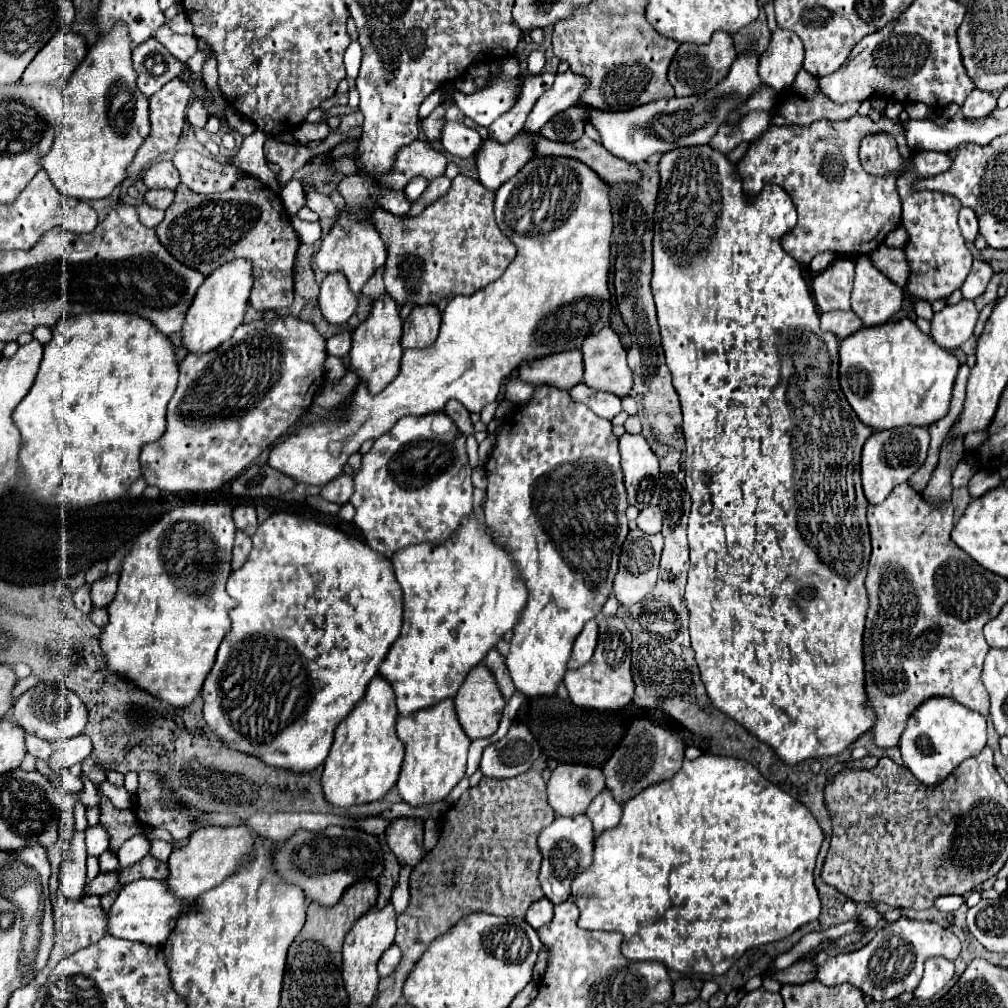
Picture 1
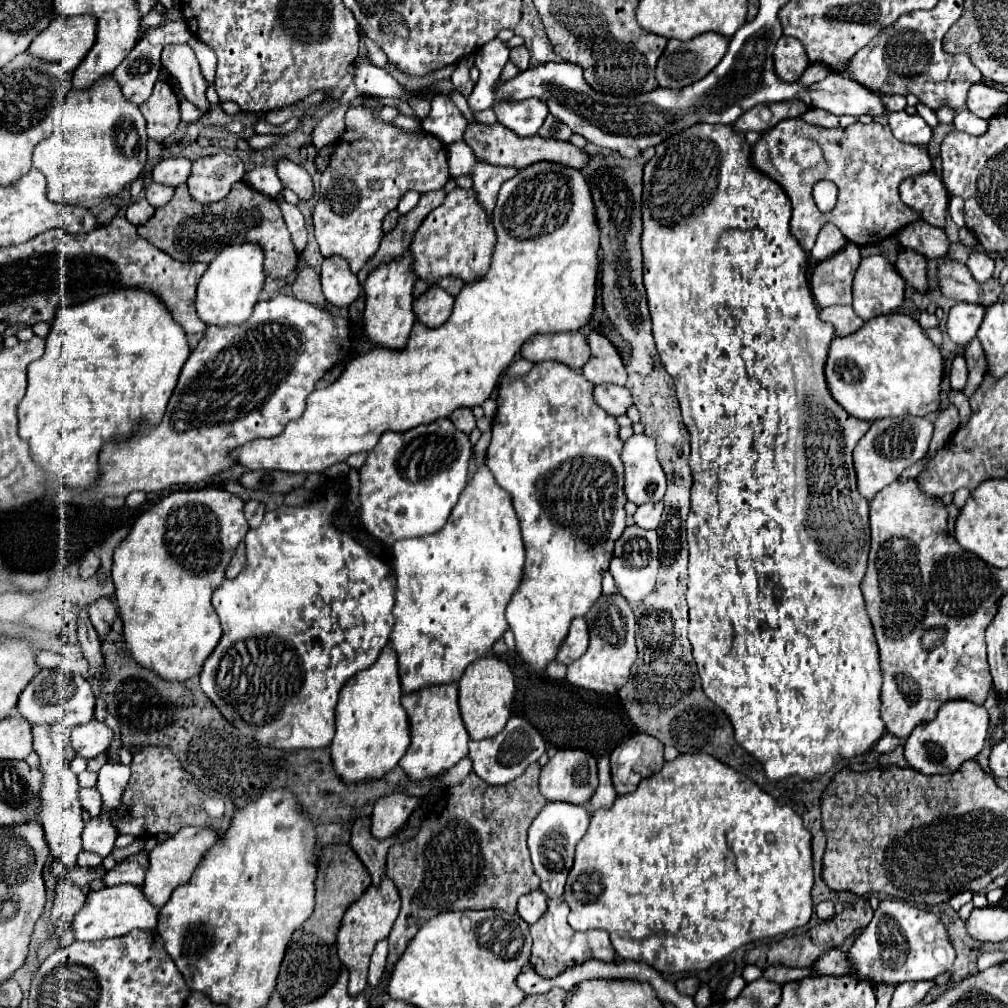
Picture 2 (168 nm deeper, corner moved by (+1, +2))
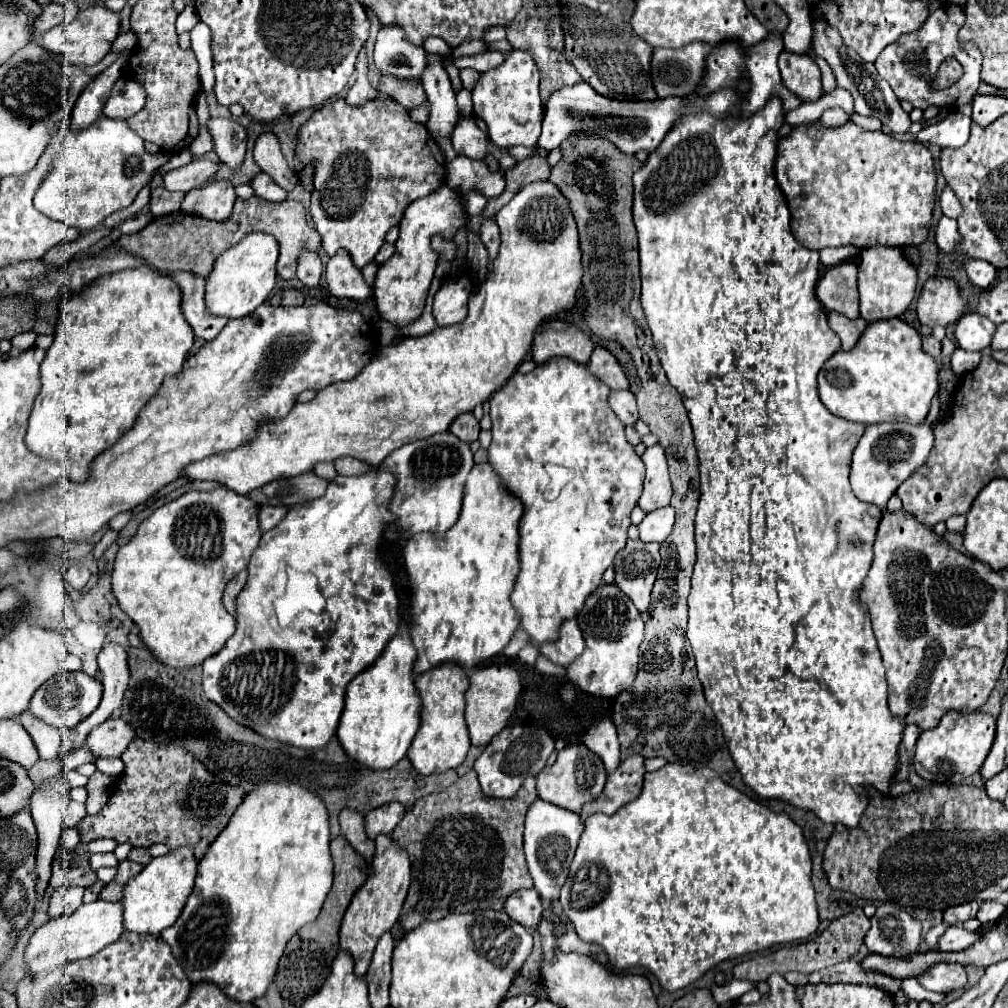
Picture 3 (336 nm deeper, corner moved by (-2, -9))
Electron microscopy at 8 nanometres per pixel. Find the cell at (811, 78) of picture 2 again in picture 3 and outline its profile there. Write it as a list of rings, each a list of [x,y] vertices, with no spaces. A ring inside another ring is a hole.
[[[814,57],[820,71],[822,71],[822,87],[824,87],[824,93],[830,93],[834,87],[836,87],[836,77],[834,77],[834,71],[830,69],[830,65],[822,59],[822,57]]]

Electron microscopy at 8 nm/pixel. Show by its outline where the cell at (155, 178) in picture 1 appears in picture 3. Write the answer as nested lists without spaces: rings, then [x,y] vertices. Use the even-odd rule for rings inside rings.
[[[194,159],[188,165],[182,165],[164,177],[164,187],[168,191],[184,191],[188,193],[190,189],[200,187],[208,179],[212,179],[218,171],[218,163],[208,161],[208,159]]]

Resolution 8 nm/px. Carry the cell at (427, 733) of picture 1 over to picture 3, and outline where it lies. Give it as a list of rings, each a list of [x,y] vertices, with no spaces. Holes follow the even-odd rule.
[[[442,663],[416,677],[416,687],[422,697],[422,723],[408,749],[412,765],[420,775],[430,775],[434,771],[442,773],[462,765],[470,749],[468,729],[464,721],[464,693],[468,689],[468,673],[456,663]]]

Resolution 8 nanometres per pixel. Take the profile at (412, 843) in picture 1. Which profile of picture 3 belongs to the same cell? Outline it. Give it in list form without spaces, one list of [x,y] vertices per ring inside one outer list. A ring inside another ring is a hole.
[[[398,801],[386,803],[366,813],[366,833],[370,839],[376,839],[380,833],[392,833],[404,815],[404,805]]]

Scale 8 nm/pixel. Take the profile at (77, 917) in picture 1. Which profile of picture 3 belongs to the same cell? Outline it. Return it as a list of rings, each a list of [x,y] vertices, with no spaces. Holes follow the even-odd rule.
[[[74,885],[58,887],[50,897],[48,915],[60,917],[62,913],[72,913],[74,909],[78,909],[82,905],[82,893],[84,893],[82,887],[74,887]]]

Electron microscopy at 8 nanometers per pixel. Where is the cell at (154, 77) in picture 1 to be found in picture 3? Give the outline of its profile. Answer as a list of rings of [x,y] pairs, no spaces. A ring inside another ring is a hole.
[[[122,77],[114,85],[110,99],[104,105],[104,115],[110,119],[130,119],[144,107],[144,101],[146,101],[146,93],[142,85],[136,83],[134,79]]]

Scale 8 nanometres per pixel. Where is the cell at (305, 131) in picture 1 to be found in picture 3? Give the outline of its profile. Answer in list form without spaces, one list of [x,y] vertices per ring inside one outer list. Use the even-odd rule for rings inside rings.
[[[344,99],[328,101],[296,133],[296,159],[300,163],[312,163],[314,167],[314,191],[310,201],[312,221],[322,235],[322,247],[328,257],[338,249],[346,249],[352,255],[356,267],[364,267],[374,259],[384,243],[390,227],[398,225],[404,209],[414,199],[430,195],[444,183],[444,157],[438,143],[422,123],[414,123],[398,101],[368,101],[364,105],[350,105]]]

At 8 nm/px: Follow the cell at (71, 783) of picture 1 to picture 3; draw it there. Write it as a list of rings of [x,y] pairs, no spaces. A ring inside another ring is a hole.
[[[136,739],[122,753],[124,773],[112,785],[112,795],[104,809],[96,815],[86,815],[76,825],[82,843],[96,839],[116,839],[134,847],[150,847],[164,843],[168,849],[190,847],[196,859],[202,859],[210,843],[228,825],[232,813],[244,799],[242,787],[230,787],[214,779],[190,751],[170,745],[156,745]]]

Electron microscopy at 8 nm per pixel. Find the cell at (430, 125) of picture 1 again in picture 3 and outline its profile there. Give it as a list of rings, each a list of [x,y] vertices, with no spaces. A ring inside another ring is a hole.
[[[384,77],[378,83],[378,89],[398,103],[402,103],[406,109],[414,109],[426,101],[426,91],[418,79],[398,79],[398,77]]]

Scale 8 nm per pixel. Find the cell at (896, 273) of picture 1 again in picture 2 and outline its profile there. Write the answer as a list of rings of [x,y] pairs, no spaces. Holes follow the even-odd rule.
[[[901,250],[895,260],[899,276],[919,292],[927,292],[927,258],[915,250]]]

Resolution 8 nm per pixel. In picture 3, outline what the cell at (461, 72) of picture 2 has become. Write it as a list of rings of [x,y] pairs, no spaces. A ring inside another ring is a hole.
[[[380,27],[374,47],[374,65],[388,75],[420,79],[426,65],[426,51],[410,43],[402,27]]]

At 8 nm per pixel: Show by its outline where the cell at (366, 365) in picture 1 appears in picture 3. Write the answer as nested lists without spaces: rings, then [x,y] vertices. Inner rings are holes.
[[[442,185],[438,191],[416,199],[406,207],[400,219],[400,237],[394,243],[394,255],[378,267],[374,297],[378,303],[380,315],[392,325],[404,327],[420,317],[426,295],[434,277],[434,269],[438,263],[438,253],[430,247],[434,235],[442,235],[444,239],[452,239],[458,229],[462,229],[468,221],[468,215],[462,207],[462,197],[458,191],[452,191],[448,185]]]

